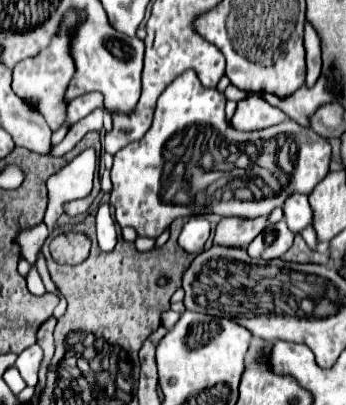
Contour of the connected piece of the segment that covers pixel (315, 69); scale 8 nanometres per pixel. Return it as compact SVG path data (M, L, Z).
M305 24L305 51L306 51L306 79L305 85L311 87L321 73L321 47L319 47L319 35L315 33L315 29Z

